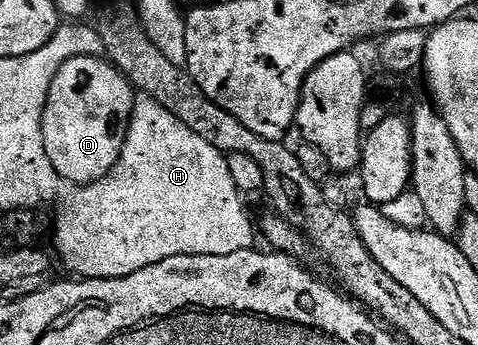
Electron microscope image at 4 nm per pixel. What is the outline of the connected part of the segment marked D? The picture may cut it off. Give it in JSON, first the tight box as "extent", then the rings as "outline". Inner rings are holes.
{"extent":[43,54,133,184],"outline":[[[86,54],[63,62],[51,82],[43,110],[43,146],[47,150],[47,158],[51,158],[51,166],[55,166],[57,173],[76,184],[90,184],[111,171],[121,156],[125,132],[133,113],[133,85],[108,59],[98,56]]]}

